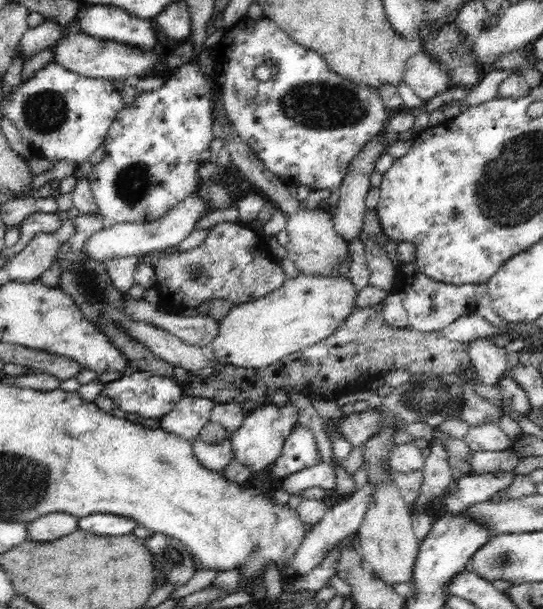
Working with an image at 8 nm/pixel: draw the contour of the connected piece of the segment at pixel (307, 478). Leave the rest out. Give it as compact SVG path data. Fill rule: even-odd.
M321 461L319 465L313 465L309 469L304 469L288 476L281 483L281 490L289 493L290 496L302 496L303 491L313 487L325 490L336 488L336 474L333 466Z

